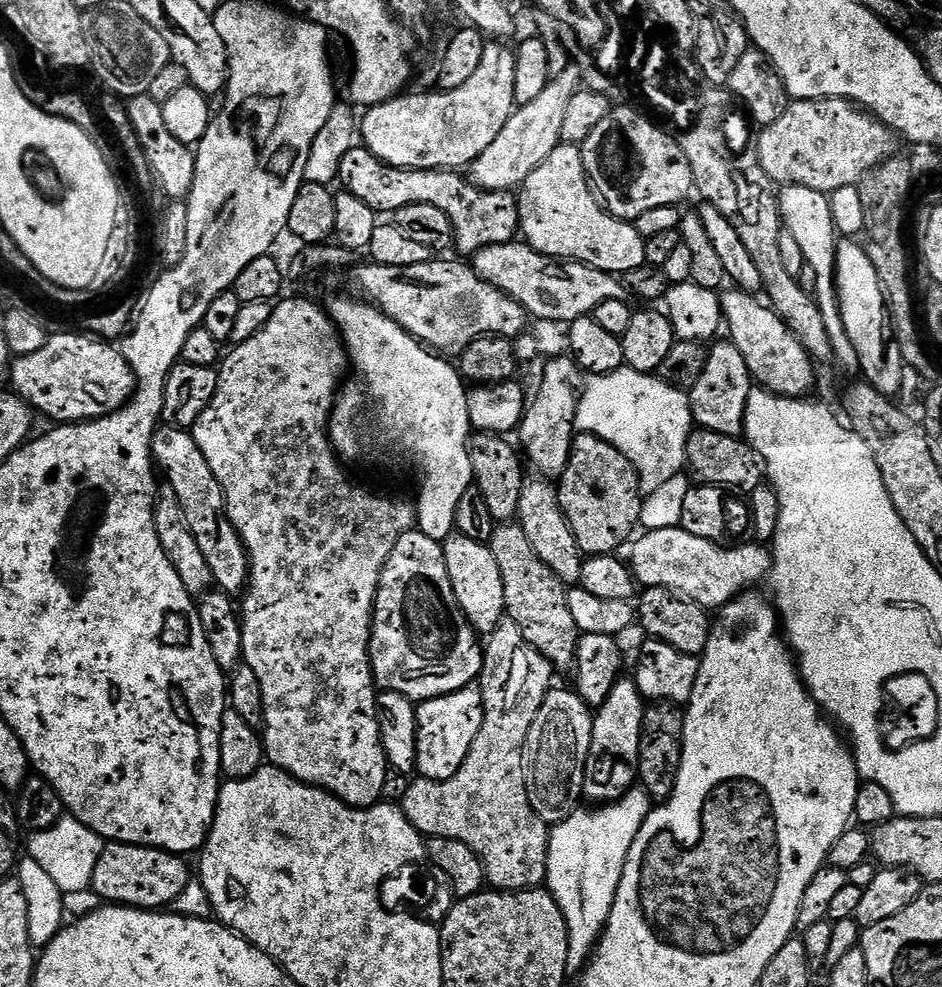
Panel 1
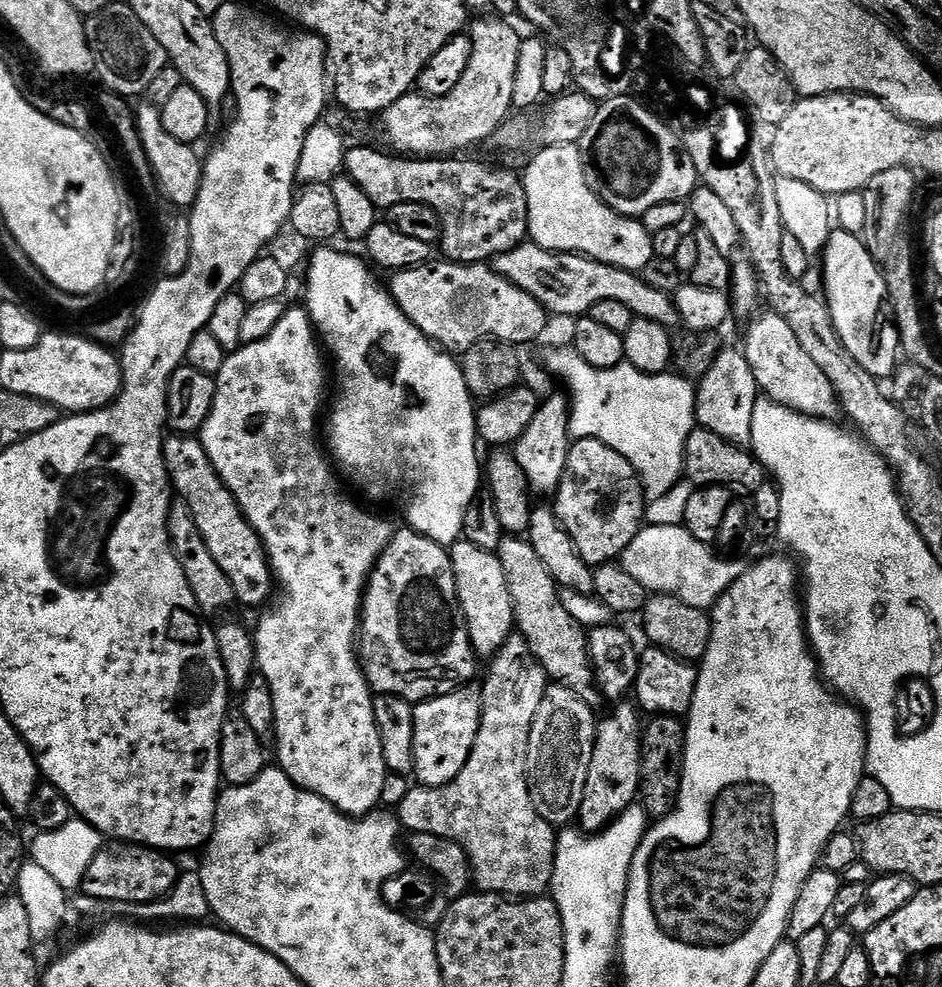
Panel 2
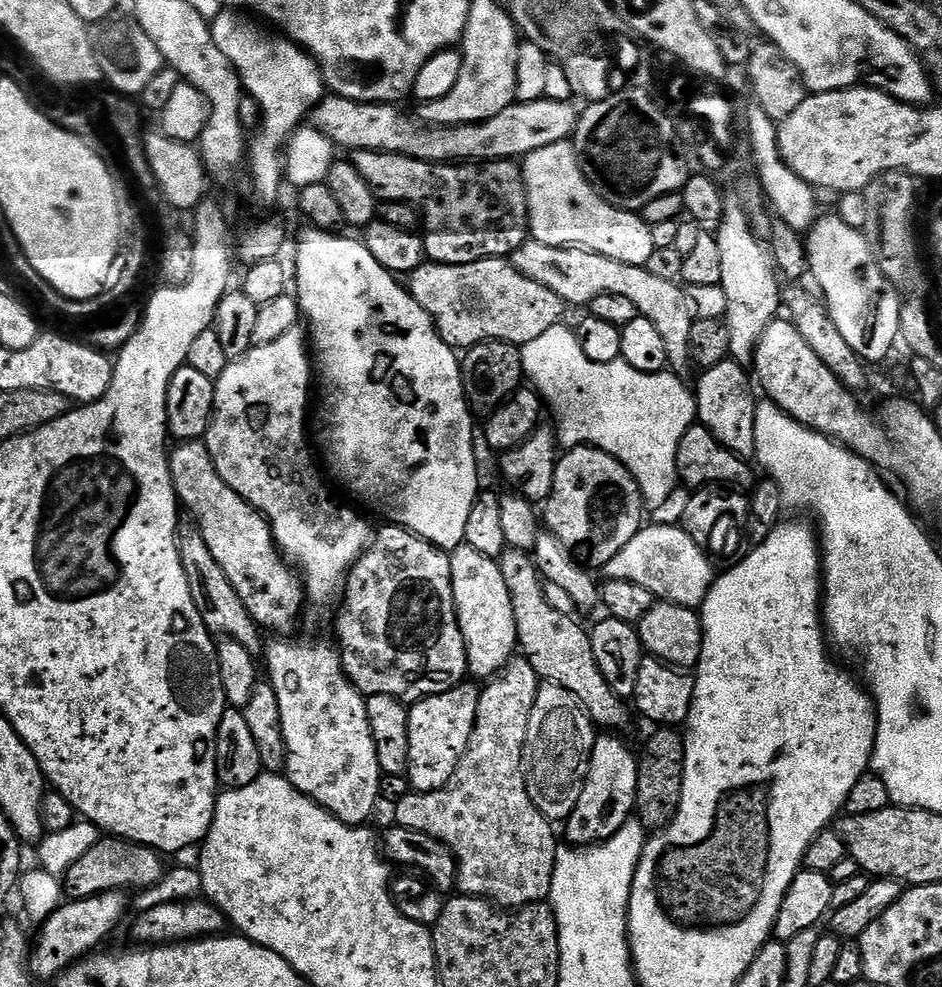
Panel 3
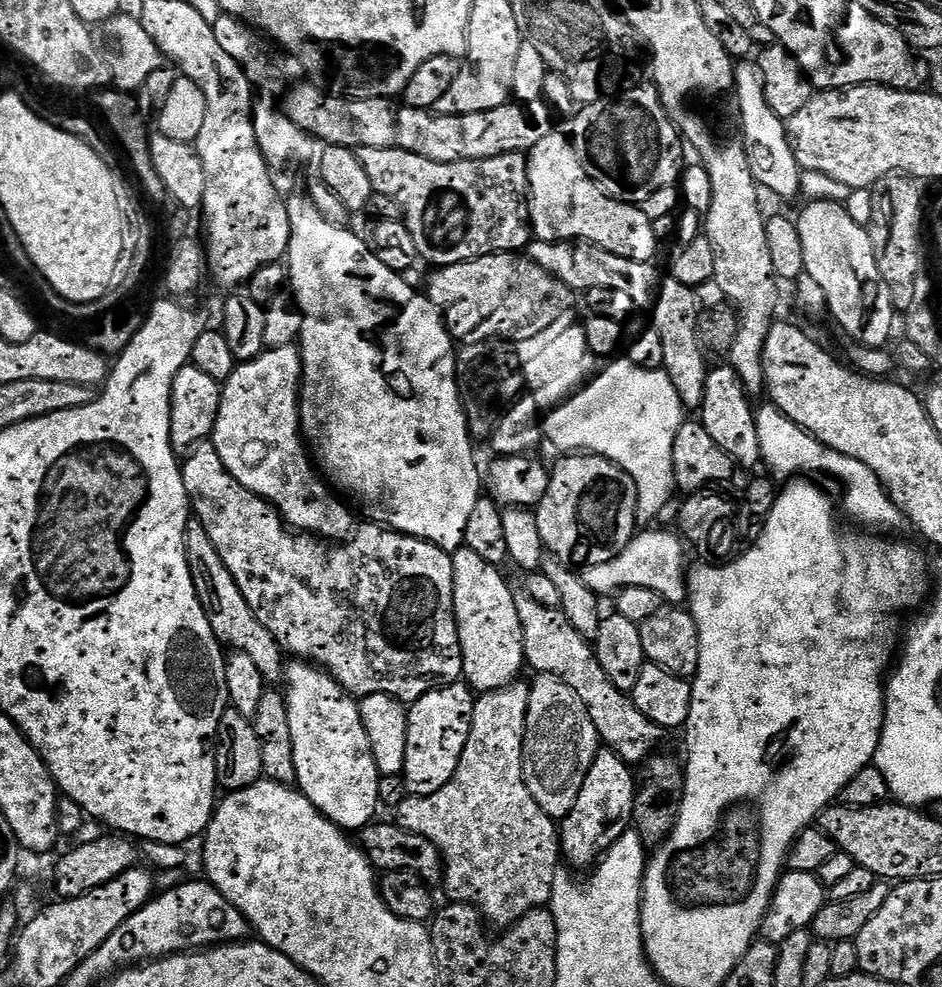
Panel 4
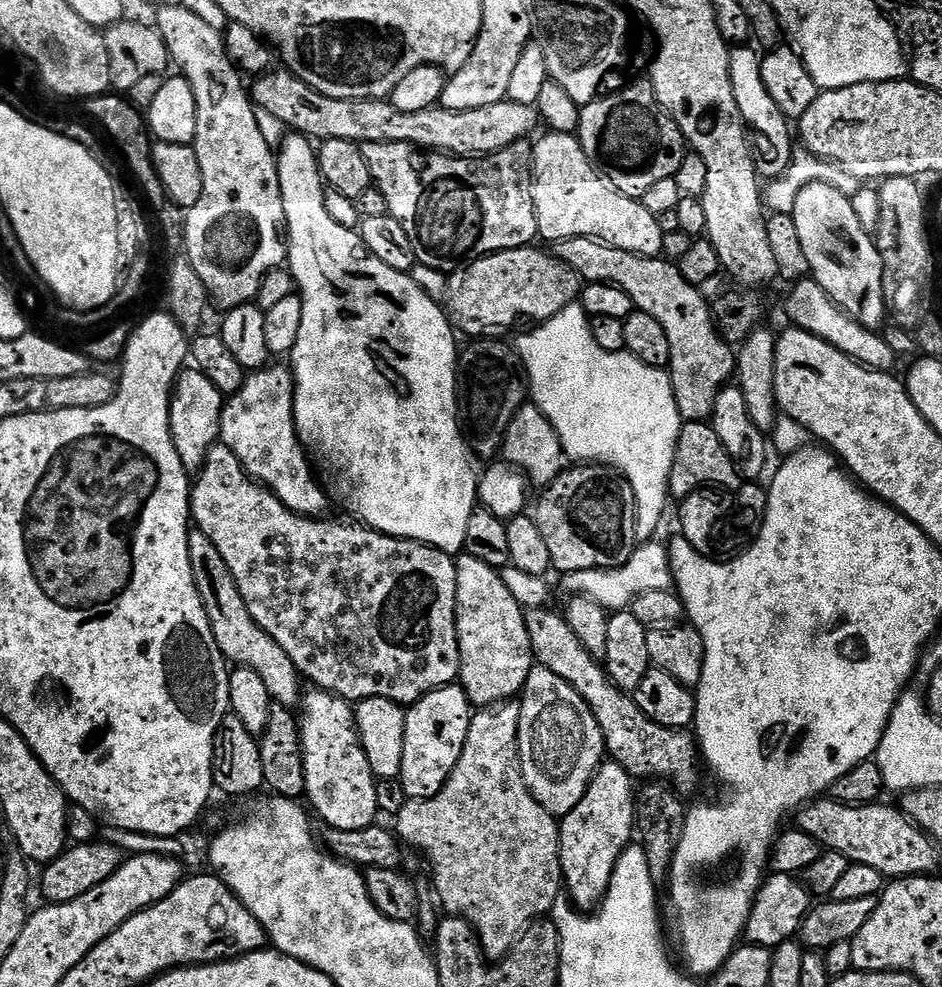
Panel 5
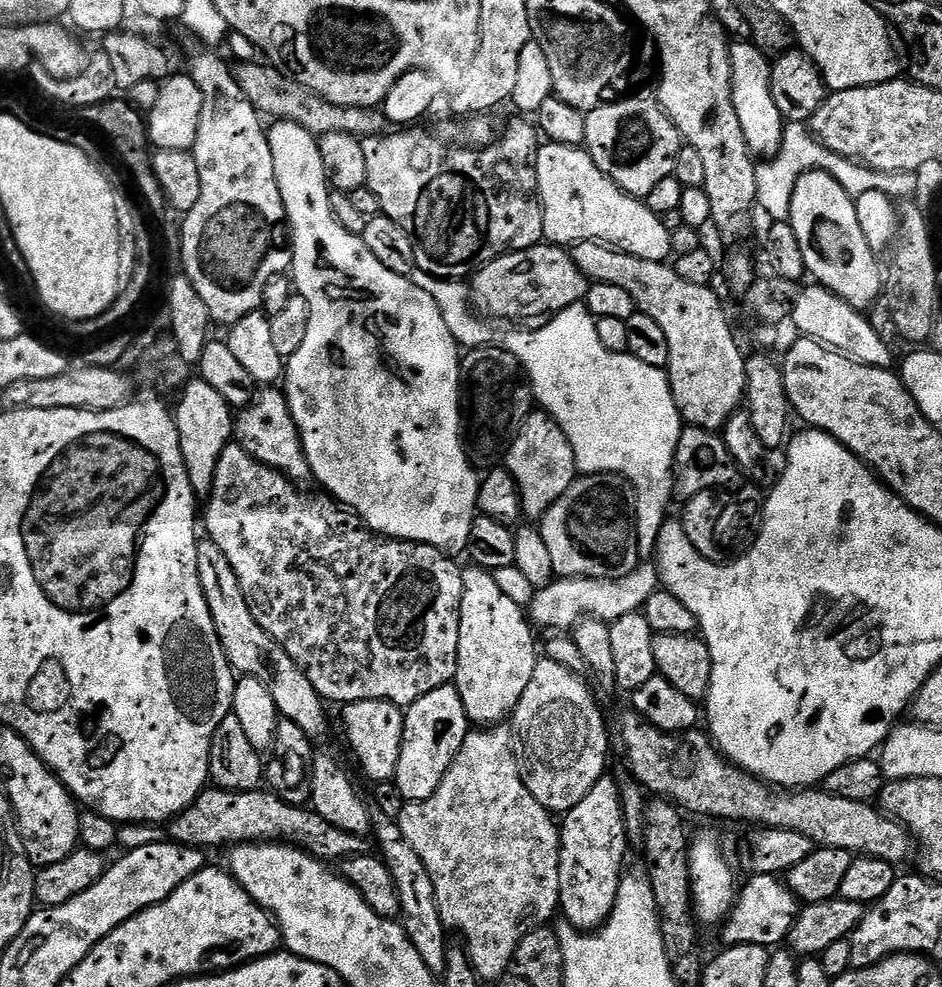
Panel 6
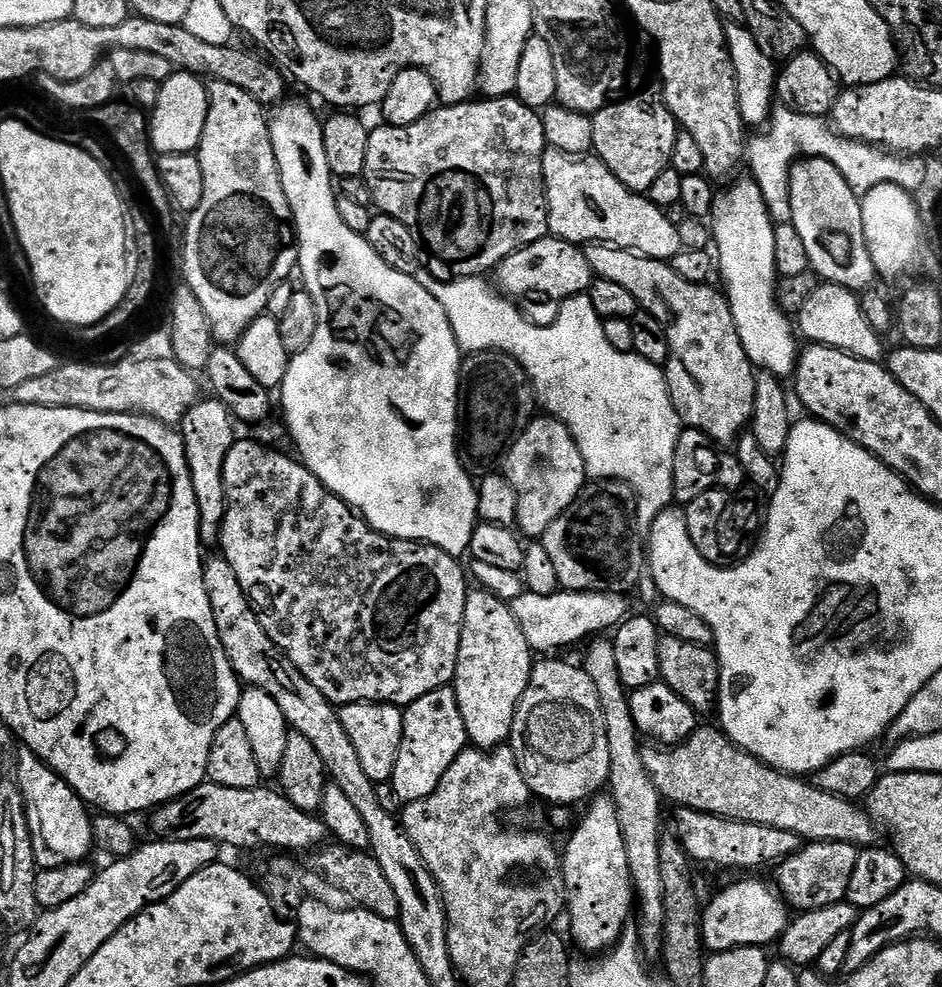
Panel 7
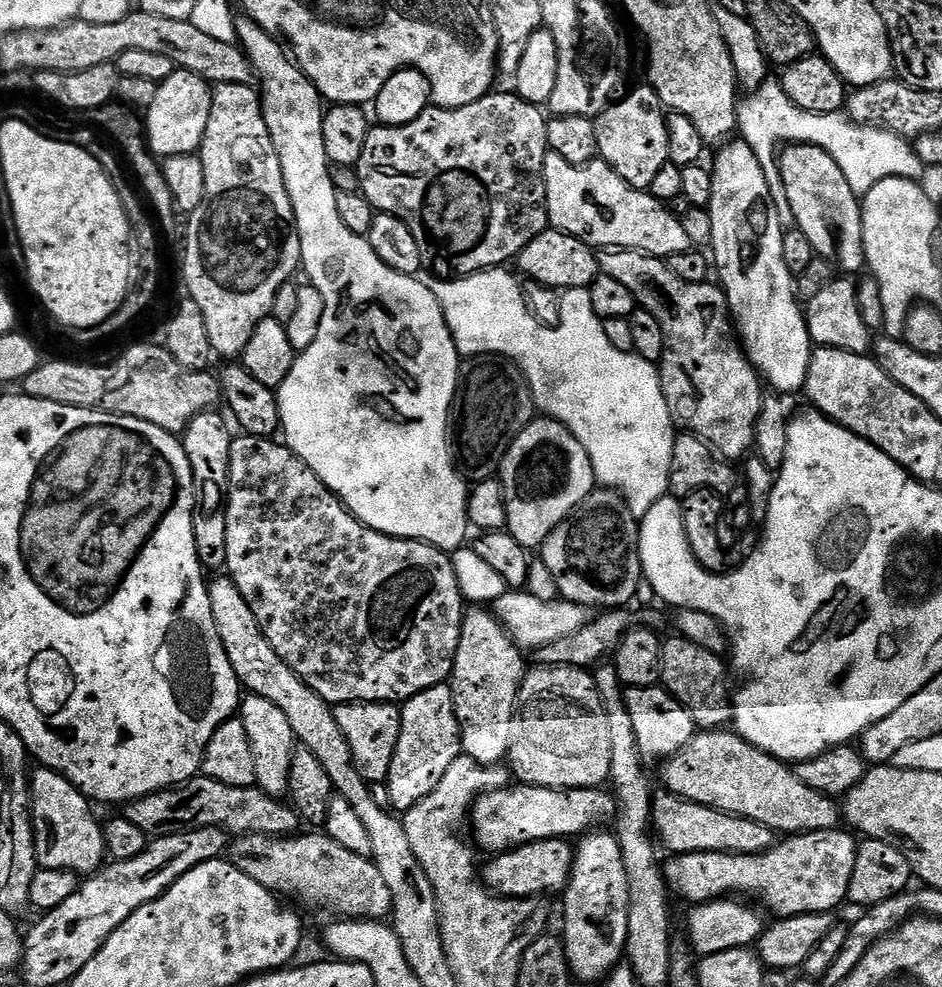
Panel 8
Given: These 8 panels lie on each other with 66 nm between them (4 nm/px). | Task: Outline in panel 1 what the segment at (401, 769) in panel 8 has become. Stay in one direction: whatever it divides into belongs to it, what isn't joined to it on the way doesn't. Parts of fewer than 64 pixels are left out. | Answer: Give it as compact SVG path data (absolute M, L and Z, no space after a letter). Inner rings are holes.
M469 686L454 694L439 696L433 700L423 701L416 709L418 718L418 746L416 747L416 772L425 780L449 780L462 770L466 758L470 754L470 746L474 746L474 738L478 738L478 730L482 730L484 721L484 699L479 687Z

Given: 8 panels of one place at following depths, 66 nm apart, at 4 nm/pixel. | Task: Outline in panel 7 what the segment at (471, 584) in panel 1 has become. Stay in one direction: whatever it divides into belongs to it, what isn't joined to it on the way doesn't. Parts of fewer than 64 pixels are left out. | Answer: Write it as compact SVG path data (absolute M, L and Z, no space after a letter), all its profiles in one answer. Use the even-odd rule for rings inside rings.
M469 591L460 635L454 687L469 741L481 750L499 748L511 737L518 702L532 677L534 653L511 607L494 594Z

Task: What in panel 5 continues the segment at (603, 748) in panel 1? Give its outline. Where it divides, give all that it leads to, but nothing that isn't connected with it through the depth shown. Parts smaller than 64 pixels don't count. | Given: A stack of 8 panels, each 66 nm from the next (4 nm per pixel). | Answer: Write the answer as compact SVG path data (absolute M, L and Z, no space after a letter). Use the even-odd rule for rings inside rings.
M601 763L586 794L582 794L582 802L578 802L578 806L574 806L574 810L559 821L560 869L564 875L562 884L567 899L581 910L595 909L603 900L618 858L633 843L636 792L632 784L634 777L621 764Z

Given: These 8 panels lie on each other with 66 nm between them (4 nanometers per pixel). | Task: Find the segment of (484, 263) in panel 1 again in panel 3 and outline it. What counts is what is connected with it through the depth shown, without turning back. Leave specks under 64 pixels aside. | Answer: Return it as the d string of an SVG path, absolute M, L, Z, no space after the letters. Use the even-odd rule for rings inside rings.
M531 238L525 240L524 245L512 253L510 259L519 272L554 290L554 294L558 294L558 298L562 298L568 306L587 306L591 300L598 298L598 294L622 294L622 298L630 298L637 313L650 318L650 322L658 326L658 331L666 342L668 368L676 374L684 374L690 368L690 326L694 313L685 289L677 281L658 278L645 267L630 266L626 262L591 252L588 248L546 246Z

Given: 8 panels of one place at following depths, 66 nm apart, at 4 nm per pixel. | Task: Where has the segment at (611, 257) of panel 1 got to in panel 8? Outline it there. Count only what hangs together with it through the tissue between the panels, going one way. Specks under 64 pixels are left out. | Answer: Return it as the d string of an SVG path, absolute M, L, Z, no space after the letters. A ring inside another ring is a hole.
M549 152L544 160L544 189L546 190L546 202L548 203L548 222L557 232L565 232L582 242L592 245L596 250L631 250L633 252L643 252L646 256L655 256L657 258L667 258L678 254L679 252L689 251L690 245L686 238L686 230L682 230L680 218L674 217L667 212L665 205L652 197L651 191L631 188L630 185L622 179L613 168L602 159L591 160L589 164L583 164L575 168L572 164L566 162L566 158L558 158L558 154Z

